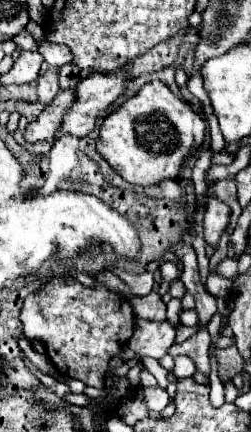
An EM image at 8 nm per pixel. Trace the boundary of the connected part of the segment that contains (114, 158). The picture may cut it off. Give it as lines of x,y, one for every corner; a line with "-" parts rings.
150,81
146,83
134,97
124,101
116,111
112,111
100,127
100,135
96,141
96,151
110,163
110,167
124,177
128,183
148,187
158,185
164,179
176,179
180,165
190,155
190,151
198,149
204,141
206,123
204,119
192,111
192,107
178,99
162,81

